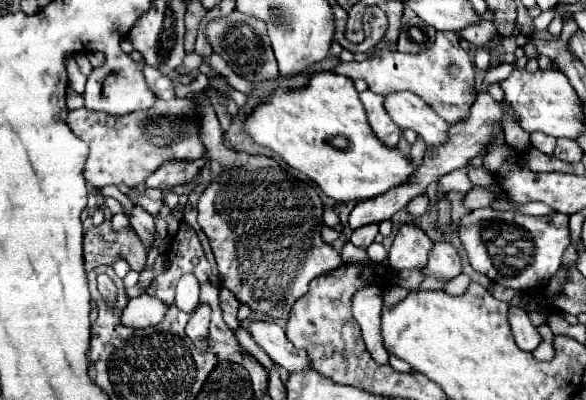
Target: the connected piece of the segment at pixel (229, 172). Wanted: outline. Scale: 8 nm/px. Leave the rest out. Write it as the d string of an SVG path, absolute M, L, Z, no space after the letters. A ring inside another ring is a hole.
M198 95L196 99L200 105L198 121L202 143L210 155L208 163L212 171L212 183L202 193L198 203L198 225L210 241L222 287L232 291L236 299L248 305L252 311L268 315L270 319L282 319L290 313L292 305L308 291L308 283L314 277L334 271L342 265L342 257L328 243L324 243L320 235L324 227L322 199L310 183L288 173L276 159L248 155L224 147L224 133L212 105L208 103L208 97Z

